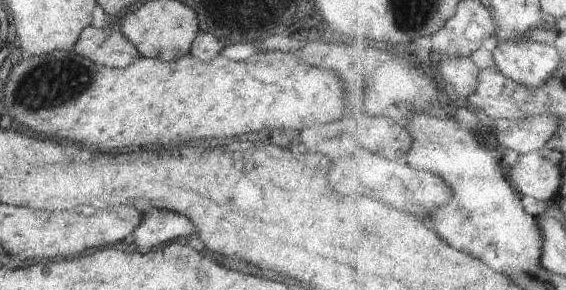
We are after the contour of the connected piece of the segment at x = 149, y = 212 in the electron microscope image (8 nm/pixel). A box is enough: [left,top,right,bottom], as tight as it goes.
[133,208,193,248]

